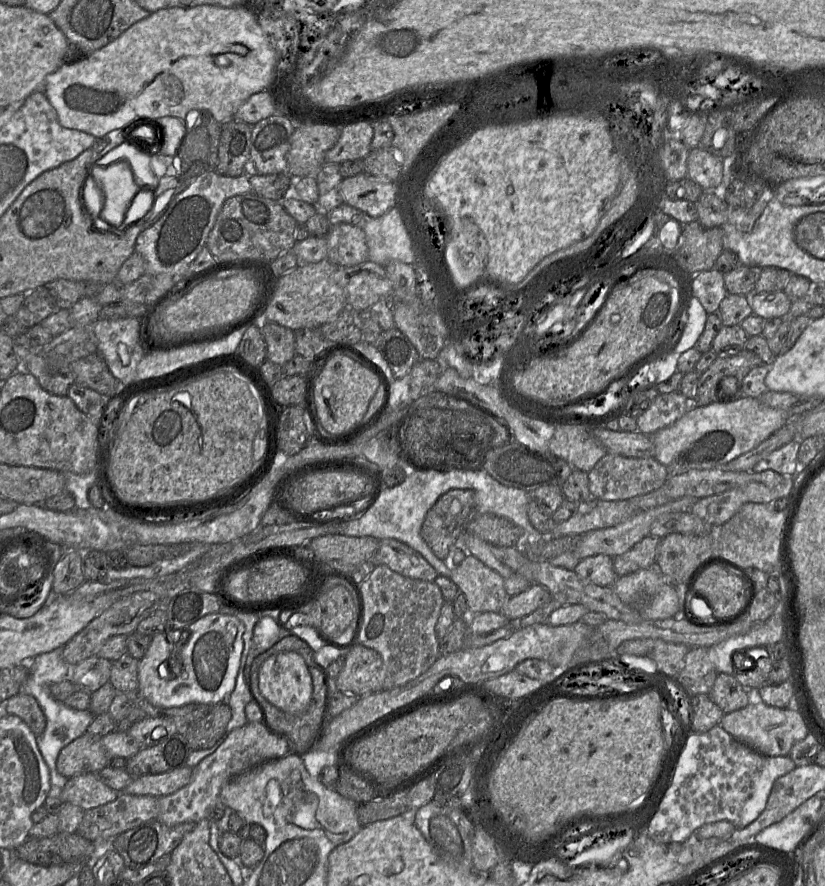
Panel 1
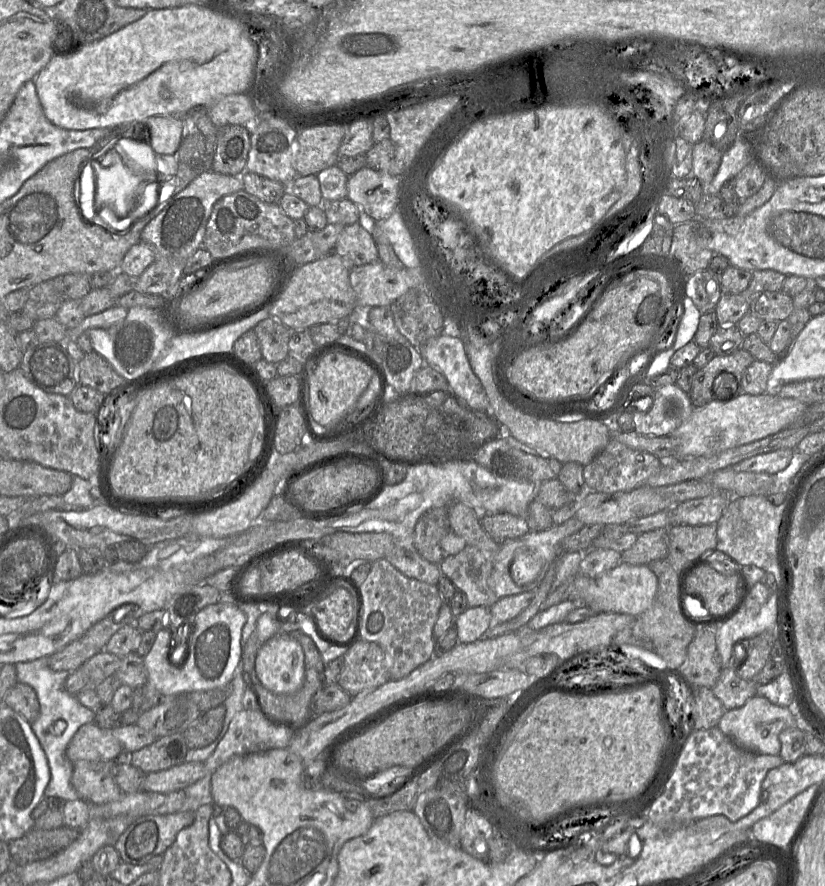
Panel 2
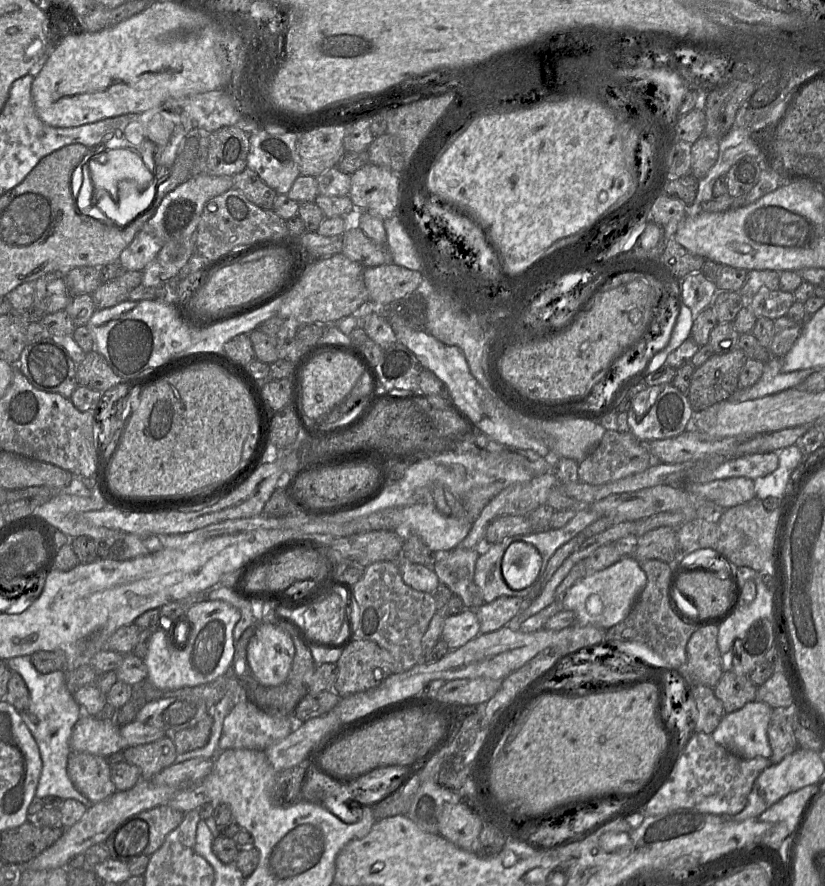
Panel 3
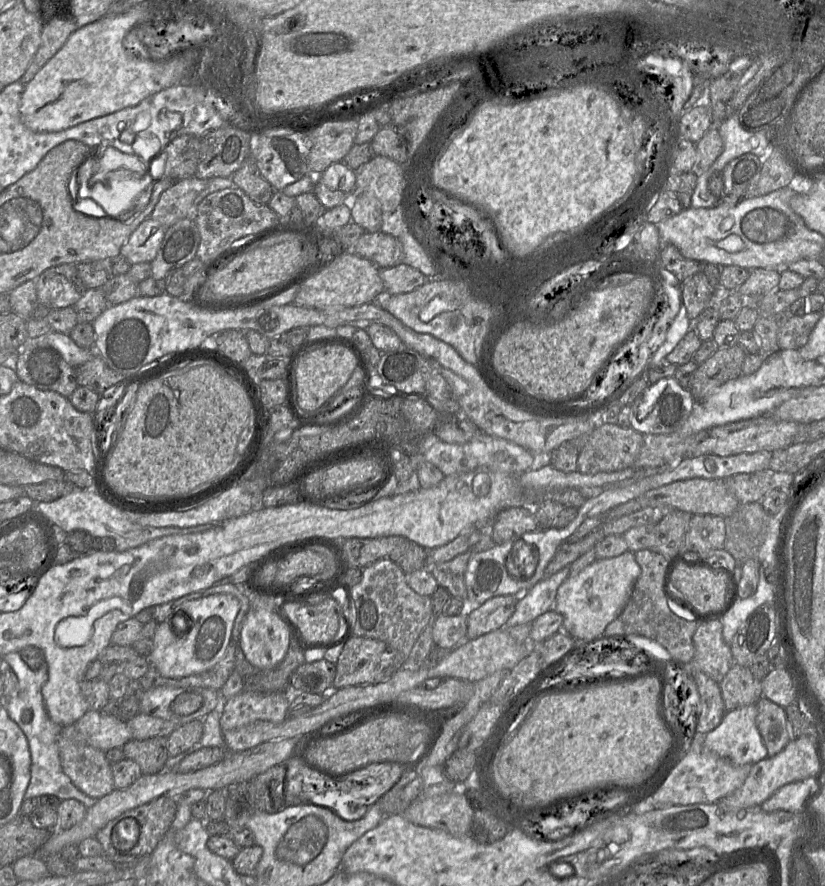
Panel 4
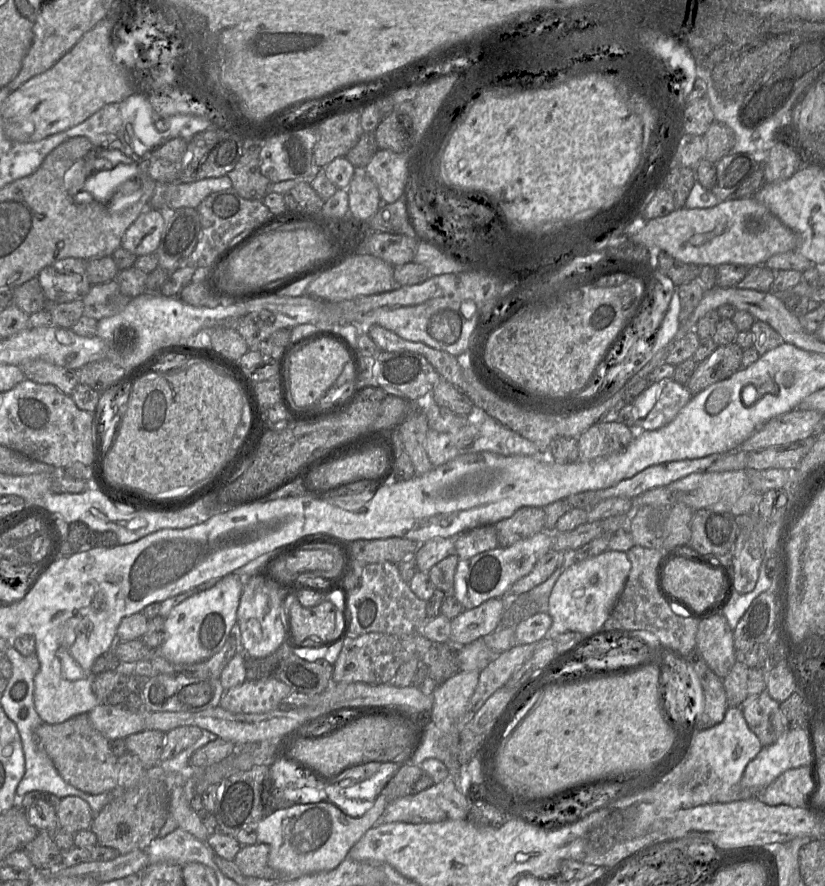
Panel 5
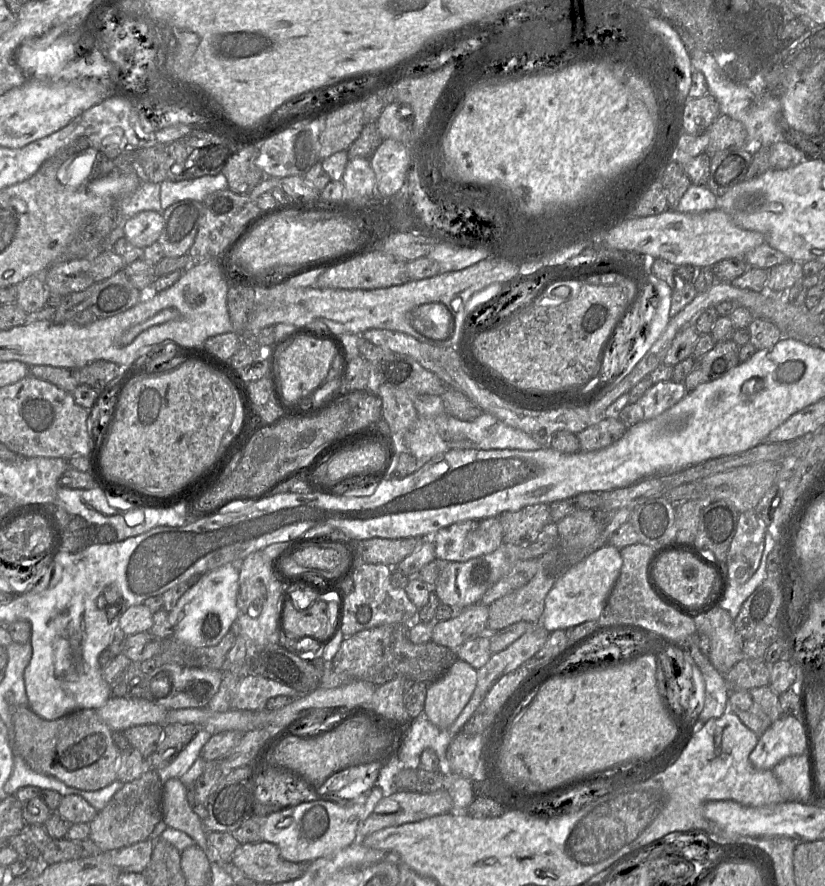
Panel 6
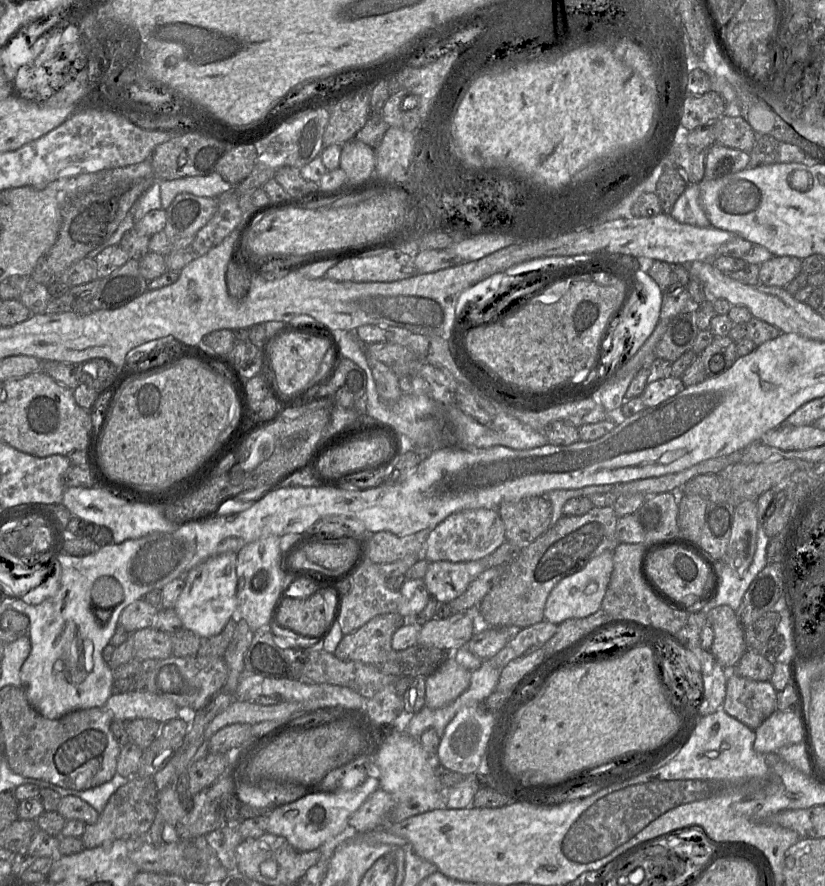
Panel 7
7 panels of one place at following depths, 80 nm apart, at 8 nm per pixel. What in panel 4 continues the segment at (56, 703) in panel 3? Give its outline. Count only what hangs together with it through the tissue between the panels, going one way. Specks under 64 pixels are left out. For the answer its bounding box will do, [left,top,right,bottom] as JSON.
[2,652,98,808]

